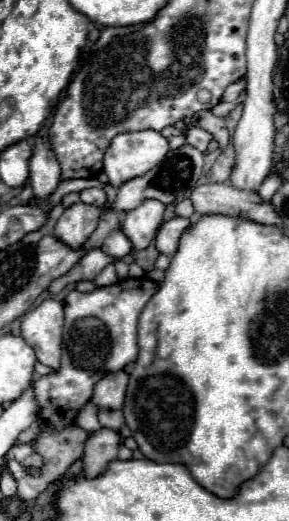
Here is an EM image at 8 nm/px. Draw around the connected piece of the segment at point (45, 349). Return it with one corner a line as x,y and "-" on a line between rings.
46,300
22,320
22,336
34,348
36,358
50,366
60,368
62,354
62,326
64,326
64,306
56,300

